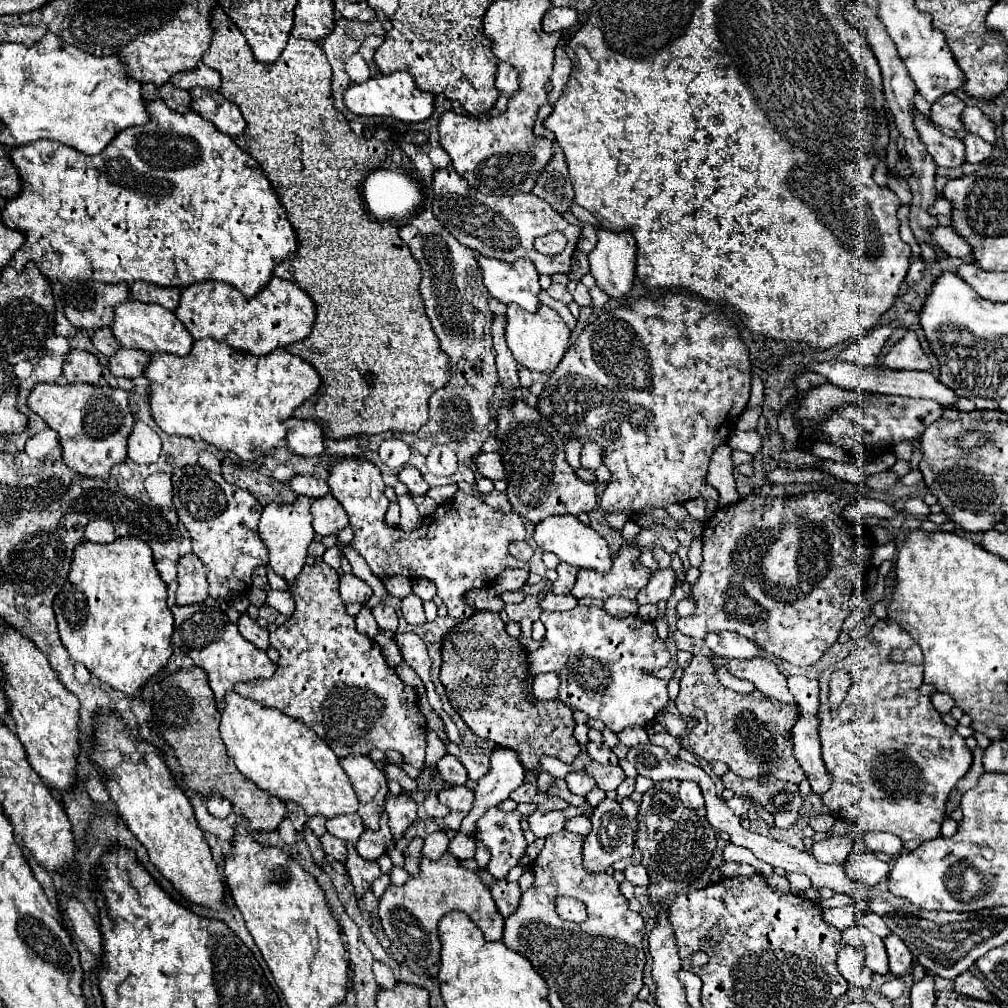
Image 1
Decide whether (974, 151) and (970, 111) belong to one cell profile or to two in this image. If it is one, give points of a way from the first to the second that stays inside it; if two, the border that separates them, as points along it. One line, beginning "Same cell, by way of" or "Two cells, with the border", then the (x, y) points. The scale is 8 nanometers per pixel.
Two cells, with the border (968, 133), (977, 134), (977, 136), (980, 136), (985, 142), (994, 145)

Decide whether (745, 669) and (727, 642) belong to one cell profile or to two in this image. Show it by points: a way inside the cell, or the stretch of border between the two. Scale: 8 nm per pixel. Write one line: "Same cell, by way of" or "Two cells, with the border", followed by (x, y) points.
Two cells, with the border (712, 655), (717, 655), (723, 658), (730, 659), (749, 659), (763, 656)

